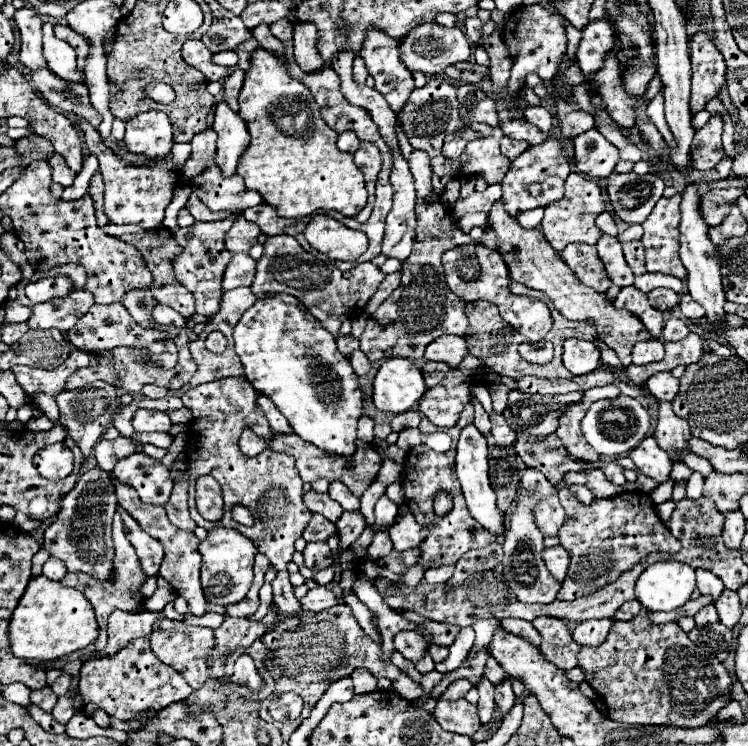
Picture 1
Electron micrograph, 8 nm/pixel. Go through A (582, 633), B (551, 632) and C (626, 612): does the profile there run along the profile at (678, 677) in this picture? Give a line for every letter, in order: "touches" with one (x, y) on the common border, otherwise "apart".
A: touches (603, 640)
B: touches (577, 656)
C: touches (626, 620)

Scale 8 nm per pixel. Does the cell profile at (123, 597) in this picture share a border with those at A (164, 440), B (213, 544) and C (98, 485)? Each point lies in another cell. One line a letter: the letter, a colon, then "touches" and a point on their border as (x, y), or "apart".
A: apart
B: apart
C: touches (112, 557)

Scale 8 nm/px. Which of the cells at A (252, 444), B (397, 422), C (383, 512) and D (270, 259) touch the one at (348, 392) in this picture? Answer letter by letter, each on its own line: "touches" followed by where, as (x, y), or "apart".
A: touches (325, 449)
B: apart
C: apart
D: touches (304, 306)

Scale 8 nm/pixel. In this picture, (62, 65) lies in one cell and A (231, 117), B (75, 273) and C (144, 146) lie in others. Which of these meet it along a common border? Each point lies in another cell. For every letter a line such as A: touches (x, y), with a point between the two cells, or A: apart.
A: apart
B: apart
C: apart

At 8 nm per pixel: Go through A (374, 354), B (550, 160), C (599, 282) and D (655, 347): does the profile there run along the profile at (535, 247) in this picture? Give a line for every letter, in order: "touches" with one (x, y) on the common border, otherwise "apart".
A: touches (496, 235)
B: touches (506, 209)
C: touches (577, 276)
D: touches (635, 344)

